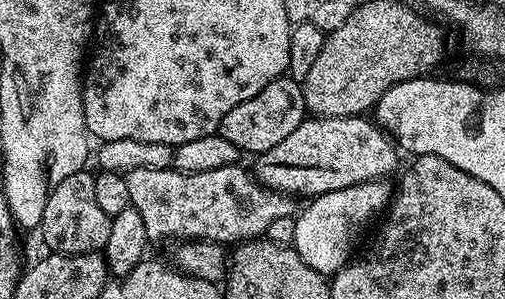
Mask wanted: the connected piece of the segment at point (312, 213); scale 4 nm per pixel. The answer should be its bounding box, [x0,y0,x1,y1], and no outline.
[292,181,394,277]

